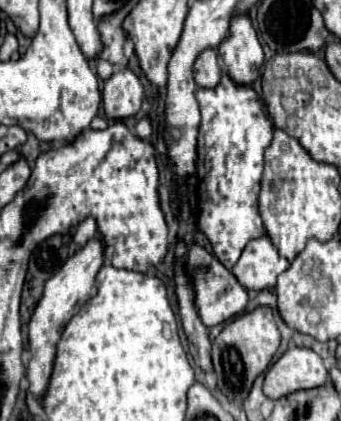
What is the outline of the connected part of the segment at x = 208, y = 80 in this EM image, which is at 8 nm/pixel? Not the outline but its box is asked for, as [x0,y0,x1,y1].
[193,49,221,87]

